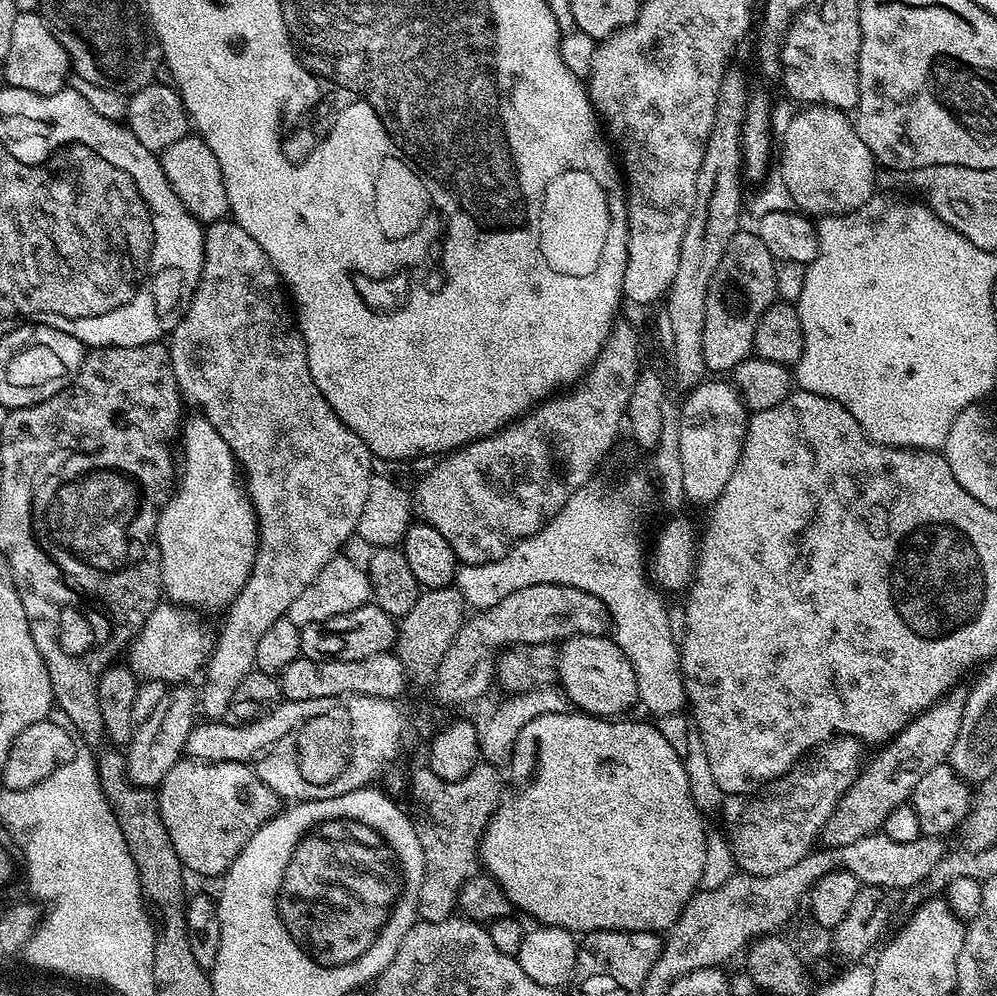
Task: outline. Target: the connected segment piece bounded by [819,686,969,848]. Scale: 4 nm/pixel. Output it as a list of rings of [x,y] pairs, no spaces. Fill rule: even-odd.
[[[967,687],[953,688],[943,700],[914,717],[897,736],[877,751],[881,752],[872,761],[869,759],[863,765],[860,775],[848,787],[846,794],[842,794],[838,806],[834,806],[834,814],[830,814],[819,834],[819,839],[824,840],[827,847],[850,846],[850,842],[858,842],[858,838],[866,838],[881,831],[890,810],[911,797],[914,786],[922,782],[922,774],[947,761],[948,752],[954,746],[954,738],[958,738],[958,730],[962,730],[962,710],[966,706],[968,694]]]

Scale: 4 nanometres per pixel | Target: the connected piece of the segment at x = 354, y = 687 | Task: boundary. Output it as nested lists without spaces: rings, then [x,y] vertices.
[[[392,652],[374,654],[365,660],[319,660],[299,659],[290,662],[286,670],[279,673],[280,690],[284,700],[309,700],[310,698],[330,698],[331,696],[377,696],[387,700],[397,699],[406,685],[406,673],[404,663]]]

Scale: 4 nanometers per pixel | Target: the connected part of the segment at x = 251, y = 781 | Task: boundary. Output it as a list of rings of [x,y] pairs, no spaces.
[[[181,758],[176,765],[166,774],[163,781],[158,787],[158,795],[160,798],[160,813],[162,814],[162,822],[166,822],[166,830],[170,834],[170,842],[174,842],[174,850],[178,854],[181,864],[189,873],[197,872],[200,876],[216,876],[216,878],[223,877],[224,873],[234,862],[234,858],[238,858],[238,854],[245,848],[246,842],[253,837],[268,820],[271,820],[281,809],[282,802],[276,793],[272,792],[265,783],[258,779],[257,774],[248,765],[238,762],[218,762],[217,764],[207,764],[201,760],[194,760],[191,758]]]

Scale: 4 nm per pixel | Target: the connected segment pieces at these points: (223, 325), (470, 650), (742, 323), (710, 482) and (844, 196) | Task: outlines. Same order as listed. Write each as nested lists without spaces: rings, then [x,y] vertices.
[[[235,219],[215,220],[213,224],[204,228],[202,274],[192,301],[188,303],[187,308],[183,309],[182,315],[176,321],[176,329],[170,334],[168,357],[172,360],[172,373],[180,388],[181,397],[187,403],[189,400],[190,403],[197,404],[200,407],[197,408],[199,415],[205,416],[210,422],[210,426],[214,426],[214,430],[218,430],[218,434],[222,434],[226,446],[230,446],[237,465],[242,469],[242,483],[248,493],[248,499],[252,502],[252,509],[256,511],[256,526],[260,530],[260,544],[256,547],[256,561],[252,567],[250,578],[244,589],[237,594],[236,599],[228,605],[226,609],[228,617],[225,618],[224,625],[220,628],[220,636],[218,632],[215,637],[214,647],[202,672],[204,689],[200,688],[198,692],[198,708],[201,713],[205,712],[208,715],[205,717],[209,721],[216,722],[226,714],[226,710],[230,706],[230,698],[234,695],[234,689],[242,682],[242,678],[246,678],[246,674],[254,671],[258,642],[261,640],[262,634],[266,634],[266,630],[270,630],[270,626],[274,626],[274,622],[287,617],[290,602],[294,602],[294,598],[298,598],[298,594],[302,594],[302,590],[306,590],[306,586],[310,586],[314,582],[314,578],[318,578],[322,566],[326,566],[338,555],[343,549],[340,547],[348,539],[353,539],[359,518],[362,515],[362,508],[366,503],[370,480],[374,475],[374,469],[372,469],[374,457],[366,446],[366,442],[362,442],[362,438],[358,438],[358,434],[354,434],[354,430],[350,430],[337,418],[334,410],[326,402],[326,398],[322,398],[318,386],[314,386],[306,358],[304,339],[301,338],[300,330],[296,326],[294,312],[286,299],[280,275],[277,274],[276,267],[270,262],[270,258],[266,258],[262,246],[258,246],[258,242],[254,242],[254,238],[250,238],[250,234],[246,234],[246,230],[242,230],[242,226],[237,224]]]
[[[565,584],[526,586],[526,590],[514,590],[514,594],[506,594],[506,598],[502,598],[502,602],[498,602],[498,606],[486,608],[469,615],[463,626],[458,630],[454,642],[450,642],[450,650],[446,650],[436,676],[444,676],[444,672],[448,672],[448,668],[452,668],[452,672],[456,672],[456,688],[452,688],[452,692],[456,692],[456,696],[460,696],[460,672],[464,672],[464,660],[468,660],[468,672],[472,672],[472,696],[479,701],[485,695],[484,691],[487,690],[488,683],[493,683],[494,672],[492,667],[498,650],[504,650],[509,646],[518,644],[555,645],[557,642],[569,640],[572,636],[602,636],[609,631],[609,628],[608,608],[594,594]]]
[[[741,230],[730,238],[718,270],[706,294],[706,326],[702,326],[702,354],[704,366],[712,374],[728,374],[754,352],[754,330],[762,322],[762,314],[777,303],[776,265],[770,250],[762,246],[752,230]]]
[[[724,378],[705,379],[685,396],[688,397],[680,404],[678,434],[680,481],[684,499],[689,505],[711,506],[722,490],[726,490],[726,482],[730,482],[730,474],[734,474],[734,466],[738,466],[750,413],[736,385]]]
[[[827,104],[804,106],[795,113],[793,121],[787,127],[782,139],[784,153],[780,156],[778,171],[785,179],[787,189],[794,198],[797,209],[812,218],[840,216],[844,212],[853,212],[872,199],[876,188],[876,159],[870,154],[866,142],[856,132],[856,125],[847,111],[829,108]]]

